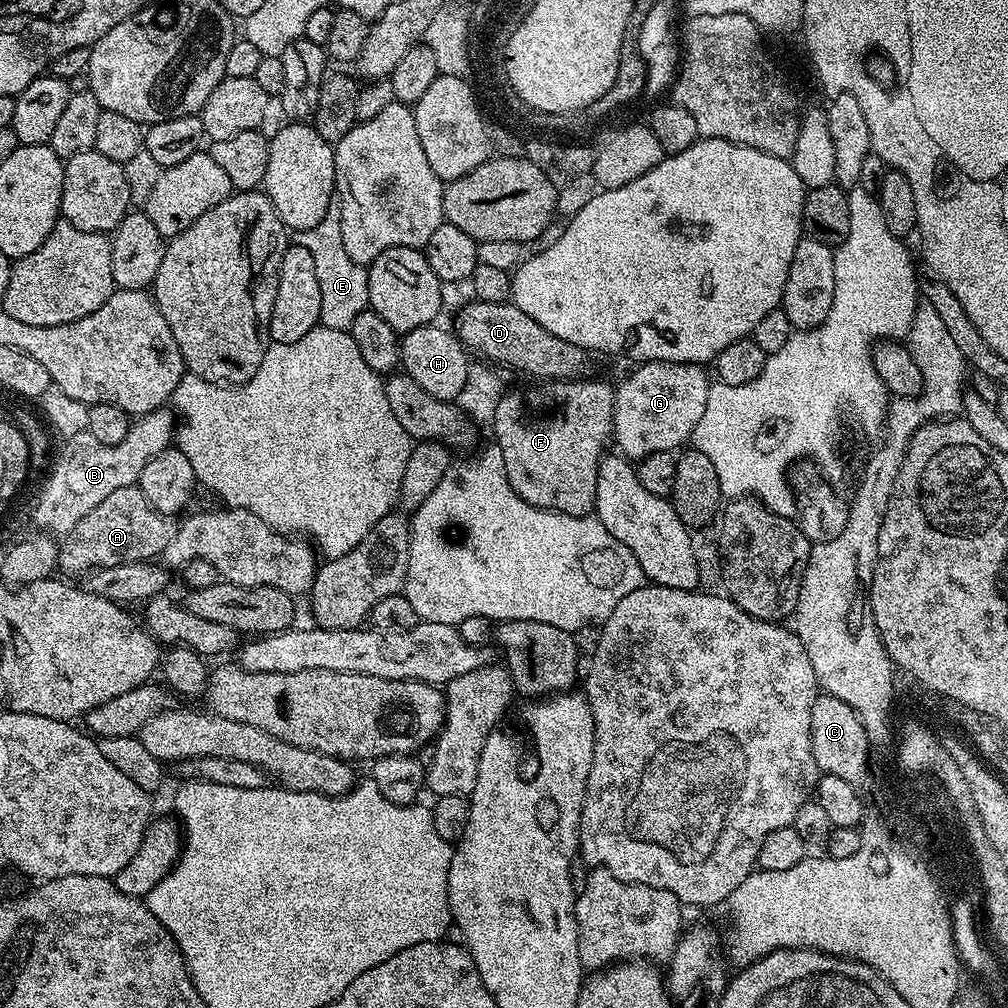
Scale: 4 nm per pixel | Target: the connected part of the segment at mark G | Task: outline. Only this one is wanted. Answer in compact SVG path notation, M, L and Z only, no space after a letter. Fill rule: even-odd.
M649 360L615 385L612 439L627 459L639 462L655 452L672 452L687 445L706 411L710 376L698 364Z

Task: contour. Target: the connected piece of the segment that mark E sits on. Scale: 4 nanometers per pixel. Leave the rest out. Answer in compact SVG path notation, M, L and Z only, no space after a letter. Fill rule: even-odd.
M334 196L330 200L329 209L318 225L308 231L295 232L292 238L295 243L306 246L306 250L313 255L314 274L317 275L321 291L319 325L326 329L349 331L358 314L369 307L369 282L367 269L354 263L343 245L339 197Z

